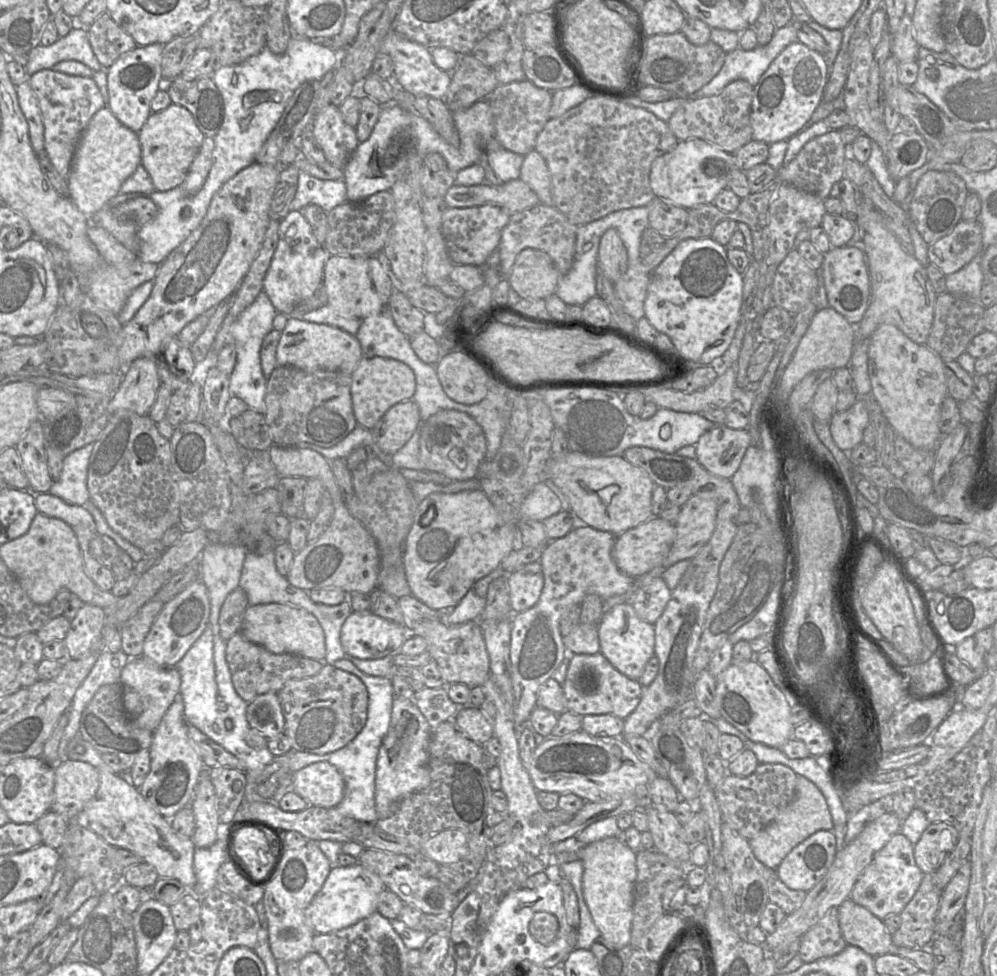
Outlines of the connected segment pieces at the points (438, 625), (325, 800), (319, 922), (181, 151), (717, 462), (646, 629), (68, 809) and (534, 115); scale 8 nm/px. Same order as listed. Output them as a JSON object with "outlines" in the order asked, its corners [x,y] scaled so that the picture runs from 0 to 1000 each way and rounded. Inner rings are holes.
{"outlines":[[[[430,635],[422,638],[412,649],[427,656],[427,667],[439,681],[447,702],[462,700],[474,705],[482,703],[491,694],[491,676],[480,636],[452,639],[442,635]]],[[[322,780],[296,791],[293,809],[311,826],[335,828],[345,818],[346,801],[336,785]]],[[[358,883],[355,887],[333,890],[322,912],[306,933],[309,947],[318,957],[348,951],[378,934],[380,916],[387,910],[383,901]]],[[[174,106],[163,114],[152,115],[138,139],[141,166],[151,181],[156,196],[169,196],[185,186],[206,141],[190,113]]],[[[720,436],[702,447],[697,455],[698,471],[711,485],[733,491],[753,456],[754,449],[748,440]]],[[[621,618],[606,628],[601,641],[602,669],[621,689],[635,697],[640,697],[651,675],[656,672],[656,639],[644,635],[632,618]]],[[[62,778],[52,785],[54,785],[55,802],[51,831],[67,840],[80,838],[86,823],[95,816],[99,807],[100,796],[97,788],[87,781],[70,778]]],[[[530,81],[499,88],[485,100],[492,110],[496,142],[501,149],[516,157],[528,159],[537,151],[538,141],[549,126],[554,106],[553,93],[539,89]]]]}

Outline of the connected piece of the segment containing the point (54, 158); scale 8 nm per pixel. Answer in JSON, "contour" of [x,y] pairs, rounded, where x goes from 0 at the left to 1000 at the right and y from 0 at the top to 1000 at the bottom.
{"contour":[[[43,71],[28,78],[35,96],[44,129],[44,156],[58,178],[68,183],[71,166],[78,145],[94,117],[107,109],[92,79],[73,78],[53,71]]]}

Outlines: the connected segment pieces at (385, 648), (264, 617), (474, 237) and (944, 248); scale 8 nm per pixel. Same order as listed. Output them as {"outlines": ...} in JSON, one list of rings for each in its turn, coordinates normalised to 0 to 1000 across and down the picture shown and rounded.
{"outlines":[[[[354,626],[346,635],[341,650],[348,673],[382,675],[400,668],[411,649],[404,639],[369,626]]],[[[280,618],[250,620],[241,647],[249,657],[275,670],[293,669],[320,677],[325,677],[327,672],[324,643],[313,628],[300,621]]],[[[493,209],[467,213],[448,212],[443,220],[442,239],[454,270],[475,273],[485,270],[490,261],[499,254],[504,236],[510,228],[512,220],[504,212]]],[[[964,225],[954,239],[932,251],[931,263],[950,283],[969,273],[984,253],[983,228]]]]}

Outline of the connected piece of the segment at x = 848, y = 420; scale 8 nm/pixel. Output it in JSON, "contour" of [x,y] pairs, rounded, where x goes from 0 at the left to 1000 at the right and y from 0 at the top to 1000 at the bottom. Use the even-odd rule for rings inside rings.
{"contour":[[[866,408],[860,409],[855,417],[843,422],[839,421],[831,433],[832,443],[839,456],[847,463],[853,463],[861,455],[865,454],[866,442],[873,434],[872,423],[869,411]]]}

